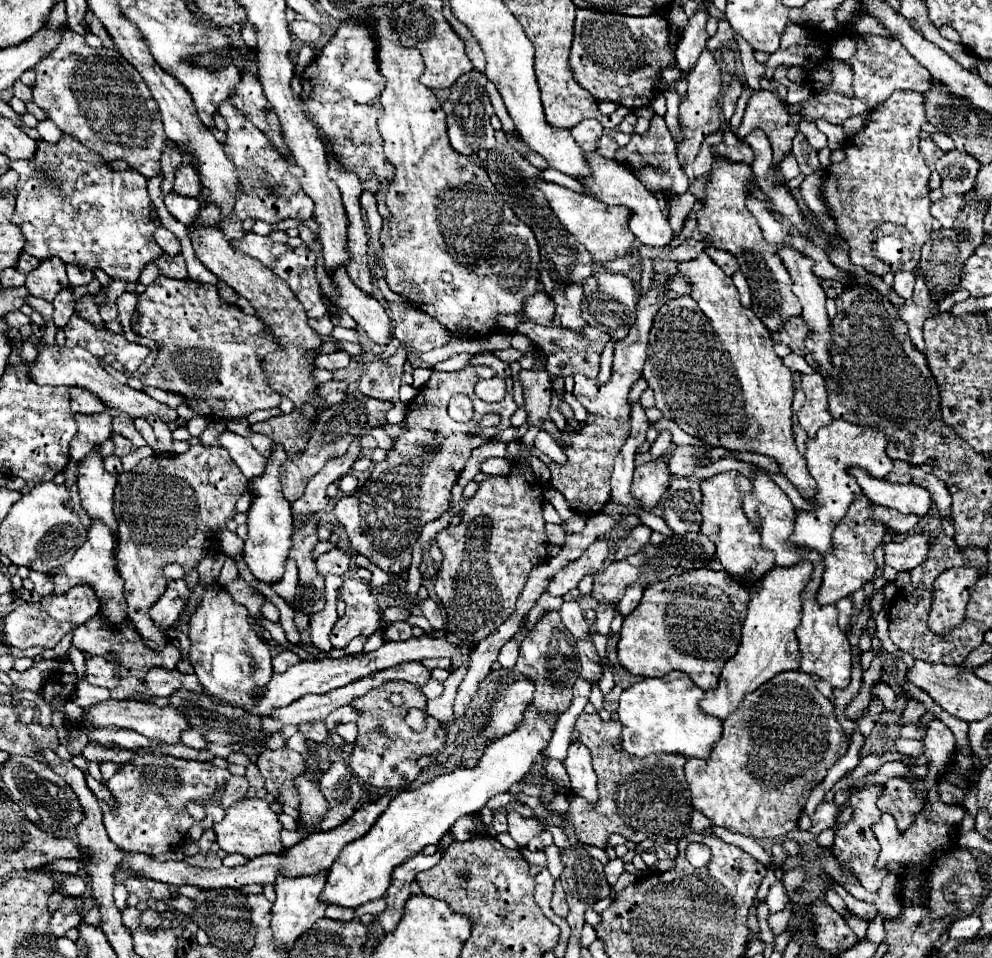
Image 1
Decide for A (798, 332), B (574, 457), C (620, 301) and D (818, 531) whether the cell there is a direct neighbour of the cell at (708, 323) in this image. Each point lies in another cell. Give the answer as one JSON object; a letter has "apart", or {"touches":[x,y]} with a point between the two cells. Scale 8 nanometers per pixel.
{"A":{"touches":[770,337]},"B":{"touches":[648,337]},"C":"apart","D":{"touches":[810,475]}}

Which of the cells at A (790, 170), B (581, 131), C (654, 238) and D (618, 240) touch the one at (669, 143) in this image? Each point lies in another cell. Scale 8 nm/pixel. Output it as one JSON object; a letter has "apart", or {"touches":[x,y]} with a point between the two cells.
{"A":"apart","B":"apart","C":{"touches":[643,185]},"D":"apart"}

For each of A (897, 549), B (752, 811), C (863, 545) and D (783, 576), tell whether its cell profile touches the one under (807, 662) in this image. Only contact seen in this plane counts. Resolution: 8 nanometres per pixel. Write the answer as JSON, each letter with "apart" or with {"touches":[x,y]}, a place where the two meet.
{"A":"apart","B":{"touches":[804,671]},"C":{"touches":[822,604]},"D":{"touches":[797,636]}}

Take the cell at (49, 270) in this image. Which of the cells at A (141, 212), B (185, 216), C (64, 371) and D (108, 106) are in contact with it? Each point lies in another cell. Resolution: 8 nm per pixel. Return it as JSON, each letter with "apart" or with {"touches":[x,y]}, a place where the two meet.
{"A":{"touches":[56,258]},"B":"apart","C":"apart","D":"apart"}

